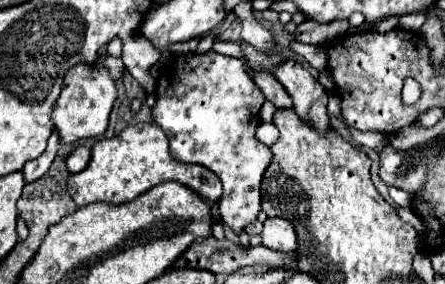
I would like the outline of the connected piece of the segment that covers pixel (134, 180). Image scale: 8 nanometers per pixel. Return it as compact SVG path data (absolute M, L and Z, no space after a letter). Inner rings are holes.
M138 123L126 127L120 135L112 139L96 141L88 167L68 177L68 193L78 207L100 201L110 205L122 205L166 181L178 181L196 191L206 201L218 201L222 195L220 179L210 169L204 169L202 165L184 165L172 161L164 131L154 123Z

